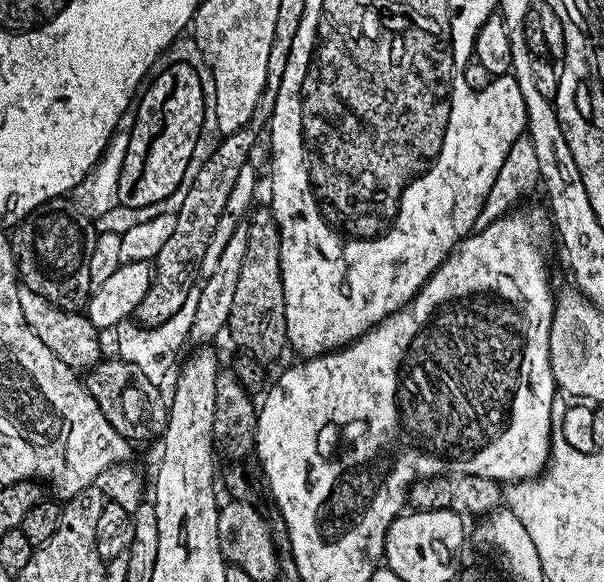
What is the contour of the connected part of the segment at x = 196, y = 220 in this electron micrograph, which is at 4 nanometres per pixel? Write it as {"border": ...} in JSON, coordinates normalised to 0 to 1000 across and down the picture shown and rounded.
{"border":[[[460,38],[455,50],[455,64],[449,77],[449,98],[442,98],[442,139],[439,141],[435,160],[422,180],[422,194],[412,203],[412,211],[407,218],[399,218],[392,225],[374,230],[368,237],[361,253],[349,265],[348,275],[339,277],[336,290],[325,299],[323,311],[316,316],[316,325],[310,326],[310,335],[303,340],[303,349],[296,354],[290,368],[290,400],[283,400],[283,407],[276,412],[276,421],[270,421],[270,428],[263,428],[257,447],[253,486],[243,497],[243,510],[237,510],[237,517],[227,526],[224,536],[225,553],[232,560],[260,562],[270,552],[276,552],[303,527],[303,517],[310,517],[310,510],[321,498],[318,479],[323,476],[328,478],[333,473],[336,440],[343,436],[343,421],[349,421],[349,407],[356,407],[356,387],[363,387],[363,373],[369,373],[369,359],[376,359],[376,338],[382,338],[382,325],[396,304],[396,290],[402,290],[402,284],[414,278],[416,268],[412,265],[417,263],[419,251],[425,246],[425,230],[430,225],[434,230],[440,223],[445,204],[452,199],[455,167],[462,160],[462,146],[469,139],[469,119],[475,119],[482,77],[492,55],[490,38],[472,38]]]}

